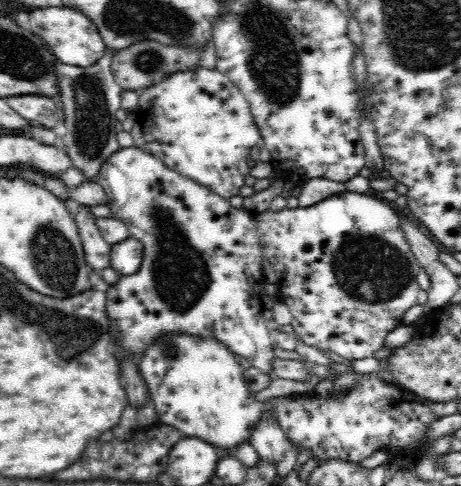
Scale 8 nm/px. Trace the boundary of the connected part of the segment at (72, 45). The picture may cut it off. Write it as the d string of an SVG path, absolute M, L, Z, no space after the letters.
M72 8L34 10L34 12L28 14L28 26L36 36L40 36L46 42L46 46L52 50L52 54L62 64L92 68L102 60L102 56L106 52L106 46L102 44L94 24L84 14L80 14L80 12L72 10Z

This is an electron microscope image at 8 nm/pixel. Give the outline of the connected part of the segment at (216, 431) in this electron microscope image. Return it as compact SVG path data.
M166 334L154 344L148 344L138 370L144 376L150 406L156 408L158 420L186 438L200 438L214 448L234 452L252 440L256 426L270 414L292 448L302 450L302 460L312 458L318 466L332 460L360 464L376 452L384 452L390 456L388 464L416 470L434 450L430 432L442 418L436 414L432 402L404 390L396 380L384 380L378 372L370 372L362 374L356 386L344 394L328 394L326 398L314 392L290 394L262 402L248 388L244 380L246 370L236 364L234 356L218 340L188 334Z

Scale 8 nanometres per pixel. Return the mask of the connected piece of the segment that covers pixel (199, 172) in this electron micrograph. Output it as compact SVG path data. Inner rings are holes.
M208 68L174 72L160 84L140 92L140 104L134 114L144 128L158 130L132 132L134 144L164 160L168 168L190 176L196 184L204 184L228 200L244 186L250 170L246 160L250 150L262 144L262 132L244 92L226 74Z

